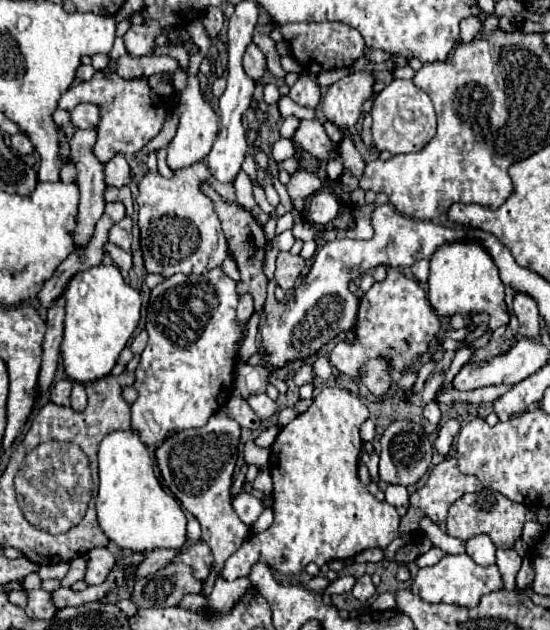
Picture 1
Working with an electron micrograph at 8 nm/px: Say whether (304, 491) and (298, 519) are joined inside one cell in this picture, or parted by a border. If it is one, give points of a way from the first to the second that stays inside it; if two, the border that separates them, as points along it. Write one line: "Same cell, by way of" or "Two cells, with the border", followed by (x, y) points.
Same cell, by way of (307, 505)

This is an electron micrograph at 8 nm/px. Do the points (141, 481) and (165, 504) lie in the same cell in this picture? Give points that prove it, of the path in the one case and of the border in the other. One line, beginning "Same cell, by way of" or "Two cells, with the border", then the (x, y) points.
Same cell, by way of (151, 500)

